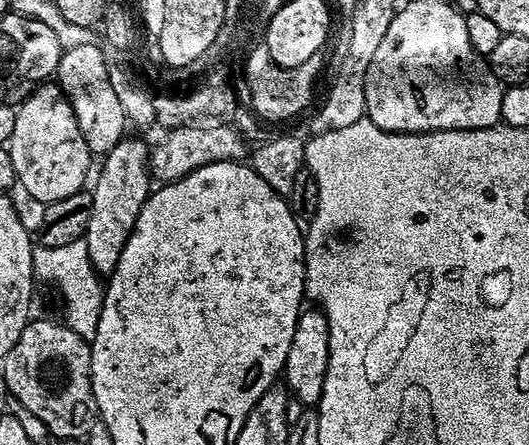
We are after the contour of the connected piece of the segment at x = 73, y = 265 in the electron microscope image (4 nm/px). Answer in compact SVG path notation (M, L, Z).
M83 238L69 241L69 245L56 247L32 246L33 269L35 279L44 279L55 286L59 299L63 302L62 322L66 323L73 333L77 333L85 340L92 340L97 333L97 321L101 321L101 307L103 306L104 280L93 269L93 261L89 261L89 249Z

